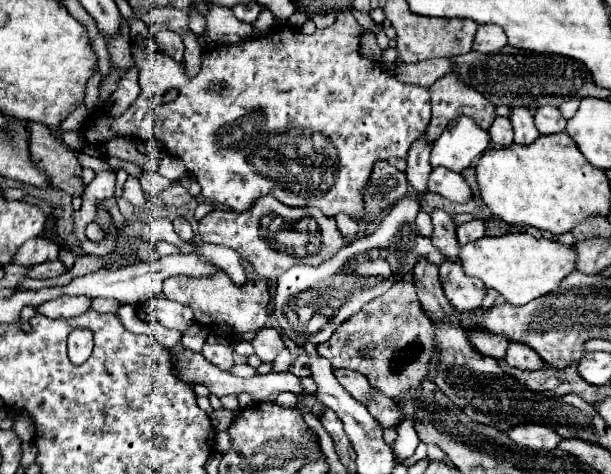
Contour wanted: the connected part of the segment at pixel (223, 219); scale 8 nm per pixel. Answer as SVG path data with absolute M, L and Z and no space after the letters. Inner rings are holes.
M262 196L262 198L260 198L260 200L256 200L256 204L254 204L254 206L252 206L252 208L250 208L250 210L248 210L248 212L240 212L240 214L238 214L238 212L226 212L226 210L212 210L212 212L210 212L210 214L206 214L206 216L204 216L204 218L202 218L202 220L198 220L198 234L200 234L200 238L202 238L202 240L204 240L204 242L210 242L210 244L218 244L218 246L226 246L226 248L232 248L232 250L236 250L236 252L238 252L238 254L240 254L240 258L242 258L242 260L244 260L244 262L248 262L248 264L250 264L250 266L252 266L252 268L254 268L254 272L256 272L256 274L258 274L258 276L262 276L262 278L270 278L270 280L272 280L272 278L278 278L278 276L282 276L282 274L284 274L284 272L286 272L286 270L288 270L288 268L290 268L290 266L292 266L292 258L294 258L294 260L296 260L296 264L308 264L308 258L312 258L312 262L316 262L316 264L318 264L318 262L322 262L322 260L328 260L328 258L330 258L330 256L334 256L334 254L336 254L336 252L338 252L338 250L340 250L340 248L342 248L342 234L340 234L340 230L338 230L338 228L336 228L336 222L334 222L334 218L328 218L328 216L324 216L324 214L322 214L322 212L320 212L320 210L318 210L318 208L288 208L288 206L284 206L284 204L280 204L280 202L278 202L278 200L276 200L276 198L274 198L274 196ZM274 216L280 216L280 218L282 218L282 220L284 220L284 222L290 222L290 224L292 224L292 222L298 222L298 220L300 220L300 218L308 218L308 216L312 216L312 218L316 218L316 222L318 222L318 228L320 228L320 236L322 236L322 244L320 244L320 250L318 250L318 252L316 252L316 254L314 254L314 256L304 256L304 258L294 258L294 256L292 256L292 254L290 254L290 256L286 256L286 250L272 250L272 240L268 240L268 236L266 236L266 230L268 230L268 228L270 228L270 226L272 226L272 218L274 218Z

